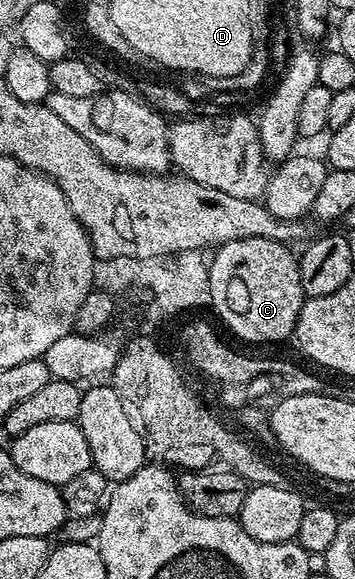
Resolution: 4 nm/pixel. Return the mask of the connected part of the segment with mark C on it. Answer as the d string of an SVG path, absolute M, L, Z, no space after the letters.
M247 238L215 247L207 263L211 309L244 342L280 342L296 333L298 312L304 303L297 255L265 238Z

